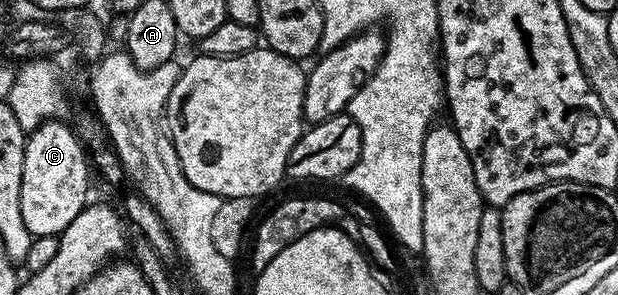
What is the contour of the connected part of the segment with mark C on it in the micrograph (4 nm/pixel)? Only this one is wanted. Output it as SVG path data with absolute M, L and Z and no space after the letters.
M61 119L47 120L26 137L24 178L20 182L20 214L35 237L58 236L88 203L91 165L77 131Z

